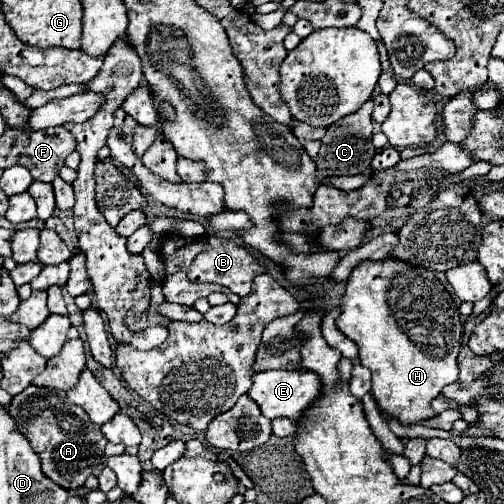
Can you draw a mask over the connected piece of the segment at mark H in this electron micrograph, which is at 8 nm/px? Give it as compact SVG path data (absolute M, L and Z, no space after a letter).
M395 257L381 261L361 261L351 271L337 309L341 309L335 321L337 329L357 343L361 365L369 367L373 373L371 393L379 409L389 417L397 417L401 423L417 423L421 419L435 417L435 411L429 403L441 393L445 385L457 379L457 353L461 347L459 309L435 273L431 269L413 267L411 263Z

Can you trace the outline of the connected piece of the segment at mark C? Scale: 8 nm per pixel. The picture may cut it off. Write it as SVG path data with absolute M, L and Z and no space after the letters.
M373 99L365 101L363 107L343 119L339 119L339 123L333 123L331 127L327 127L325 137L321 139L321 151L315 159L317 169L327 175L327 177L339 177L339 175L357 175L369 169L371 159L375 155L375 147L371 143L371 135L373 135L373 121L371 121L371 113L373 113Z

